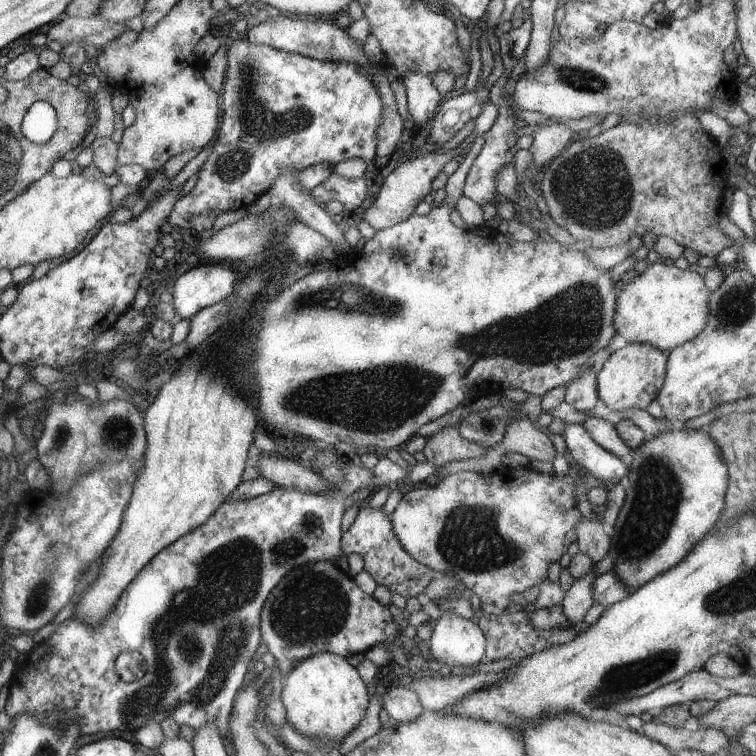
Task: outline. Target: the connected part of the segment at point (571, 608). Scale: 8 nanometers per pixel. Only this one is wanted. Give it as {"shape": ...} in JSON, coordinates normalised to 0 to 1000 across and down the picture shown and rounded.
{"shape":[[[780,755],[769,766],[761,766],[751,783],[747,783],[741,799],[750,819],[758,827],[757,829],[762,831],[763,836],[769,833],[767,827],[772,821],[775,810],[784,800],[783,774],[790,762],[786,755]]]}

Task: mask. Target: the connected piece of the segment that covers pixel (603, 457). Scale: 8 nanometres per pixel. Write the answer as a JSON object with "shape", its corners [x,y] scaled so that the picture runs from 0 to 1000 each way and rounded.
{"shape":[[[749,560],[742,574],[750,595],[763,614],[782,624],[806,646],[815,639],[827,640],[832,626],[831,608],[804,598],[782,578],[771,560]]]}

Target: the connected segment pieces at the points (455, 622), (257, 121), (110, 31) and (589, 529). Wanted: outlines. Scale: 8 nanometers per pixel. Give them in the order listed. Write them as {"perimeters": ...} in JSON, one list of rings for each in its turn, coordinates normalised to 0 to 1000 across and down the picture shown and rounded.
{"perimeters":[[[[583,811],[563,854],[582,881],[622,881],[643,877],[644,847],[638,832],[615,816]]],[[[323,48],[313,50],[308,60],[298,70],[300,77],[300,87],[295,104],[295,112],[291,119],[290,142],[294,147],[294,159],[291,159],[291,169],[288,169],[288,180],[283,188],[282,201],[275,212],[271,213],[265,225],[261,242],[254,247],[250,255],[246,255],[235,269],[231,270],[230,278],[225,283],[221,294],[231,303],[235,303],[249,315],[254,315],[255,304],[251,299],[253,288],[257,284],[263,284],[270,279],[287,279],[294,283],[302,278],[325,276],[335,271],[343,259],[347,259],[357,246],[364,242],[364,238],[370,233],[370,229],[380,222],[398,226],[405,221],[418,220],[423,216],[431,218],[444,218],[452,212],[463,212],[463,209],[479,209],[481,214],[489,217],[497,209],[497,190],[500,185],[500,171],[507,160],[508,136],[505,126],[499,118],[497,111],[488,104],[487,99],[476,93],[468,83],[447,82],[447,81],[425,81],[413,75],[403,75],[394,70],[380,70],[349,60],[335,60],[327,54]]],[[[130,20],[116,24],[87,21],[67,34],[60,45],[63,56],[77,53],[83,60],[104,56],[132,62],[144,53],[151,54],[164,41],[164,30],[149,30]]],[[[775,684],[762,697],[763,718],[766,730],[776,733],[787,745],[792,743],[804,733],[808,725],[808,710],[798,700],[798,693],[790,687],[783,690]]]]}

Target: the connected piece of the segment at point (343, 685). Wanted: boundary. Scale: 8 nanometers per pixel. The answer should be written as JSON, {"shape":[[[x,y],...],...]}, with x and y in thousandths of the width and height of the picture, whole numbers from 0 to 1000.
{"shape":[[[423,864],[398,873],[374,899],[372,926],[380,939],[380,956],[396,970],[406,975],[434,975],[442,980],[452,980],[481,950],[487,929],[488,910],[479,902],[471,884],[466,884],[458,873],[442,864]]]}

